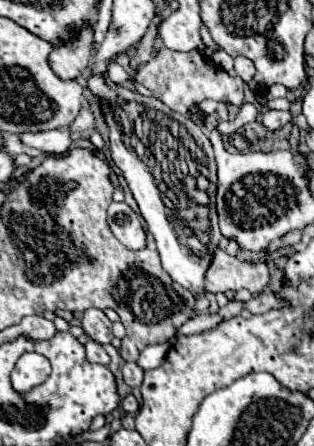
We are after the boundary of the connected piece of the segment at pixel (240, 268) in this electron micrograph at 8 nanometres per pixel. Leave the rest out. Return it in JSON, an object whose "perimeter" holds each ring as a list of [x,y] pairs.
{"perimeter":[[[216,250],[216,256],[206,272],[206,292],[226,292],[246,288],[252,294],[260,294],[270,282],[270,270],[266,264],[248,264]]]}

